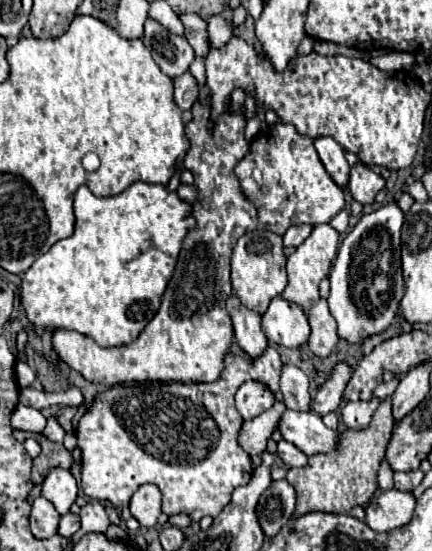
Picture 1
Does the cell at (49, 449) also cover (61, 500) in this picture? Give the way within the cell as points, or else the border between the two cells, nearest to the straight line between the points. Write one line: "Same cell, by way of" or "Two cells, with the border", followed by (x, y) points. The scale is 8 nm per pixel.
Two cells, with the border (42, 484), (44, 482), (44, 479), (46, 478), (46, 475), (48, 475), (48, 473), (52, 469), (66, 468), (67, 470), (70, 470)

